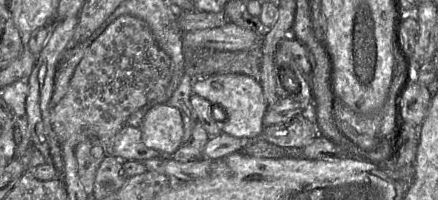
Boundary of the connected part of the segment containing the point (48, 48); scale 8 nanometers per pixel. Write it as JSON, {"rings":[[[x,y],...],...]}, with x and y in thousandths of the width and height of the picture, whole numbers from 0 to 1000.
{"rings":[[[169,80],[153,85],[128,120],[114,190],[98,225],[98,245],[84,285],[64,400],[66,460],[59,500],[59,575],[68,640],[73,735],[87,745],[98,770],[105,810],[126,835],[132,860],[132,890],[139,900],[146,860],[146,785],[142,730],[119,630],[116,560],[121,535],[116,525],[116,495],[121,480],[123,390],[132,315],[167,180],[176,115],[178,80]]]}

